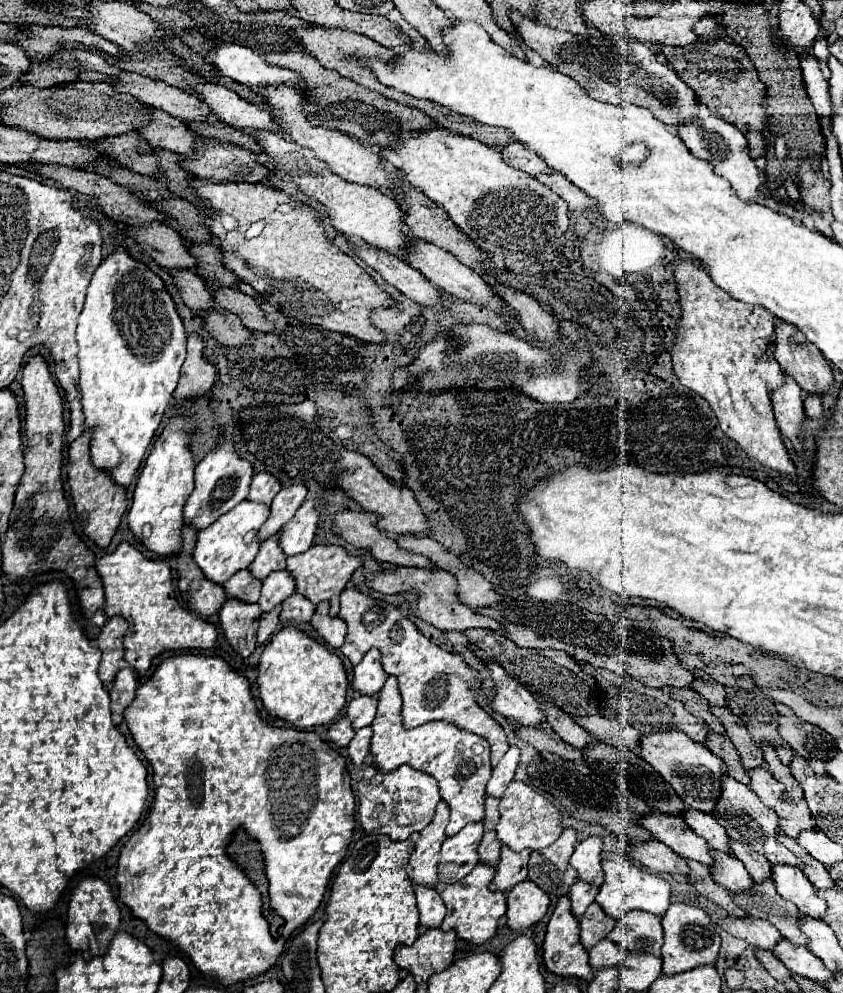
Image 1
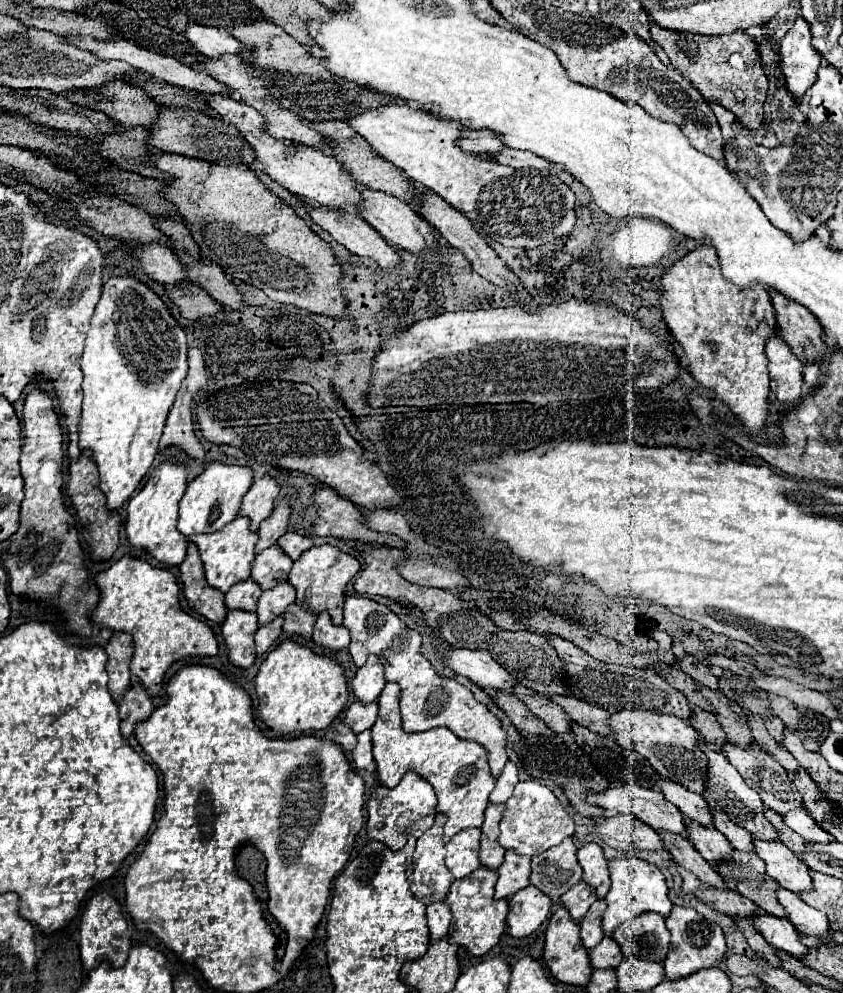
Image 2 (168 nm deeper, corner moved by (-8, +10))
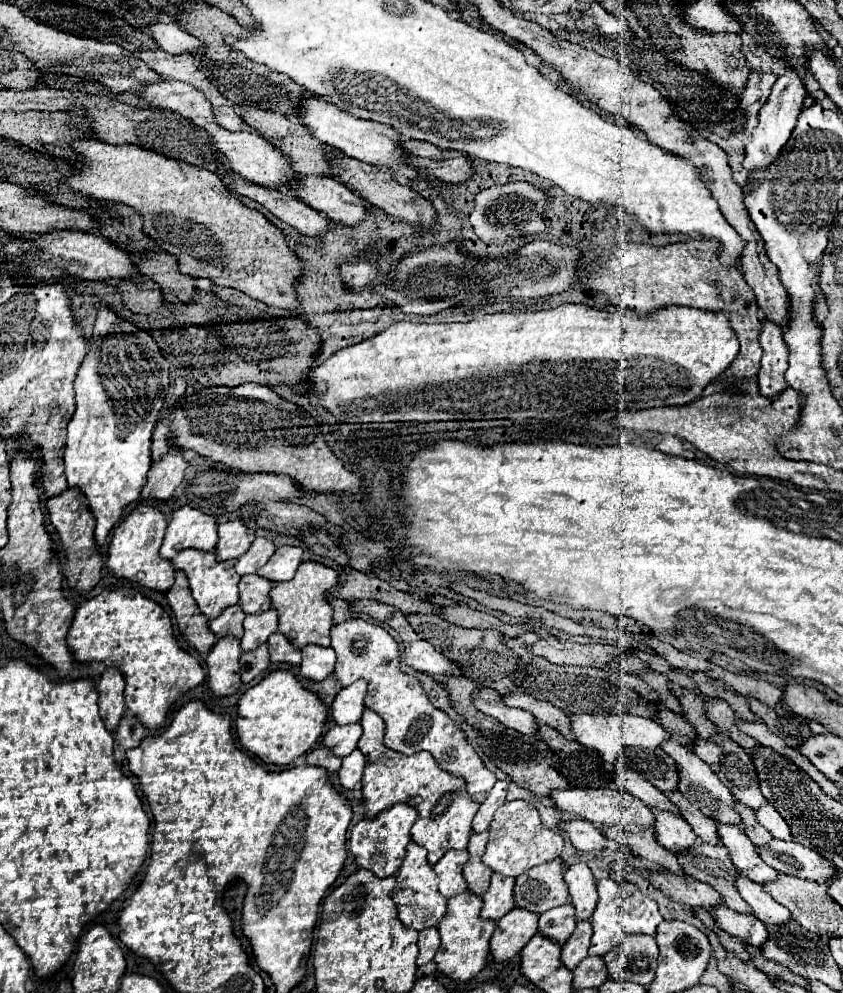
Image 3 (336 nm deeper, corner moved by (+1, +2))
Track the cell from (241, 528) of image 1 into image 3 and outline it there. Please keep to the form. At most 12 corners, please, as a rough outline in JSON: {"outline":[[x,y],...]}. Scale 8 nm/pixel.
{"outline":[[182,550],[174,570],[208,620],[238,604],[236,560]]}

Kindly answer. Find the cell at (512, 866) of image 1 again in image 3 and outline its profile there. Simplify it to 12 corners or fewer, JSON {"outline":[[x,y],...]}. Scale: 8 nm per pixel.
{"outline":[[494,872],[482,896],[484,920],[500,920],[514,908],[514,878]]}

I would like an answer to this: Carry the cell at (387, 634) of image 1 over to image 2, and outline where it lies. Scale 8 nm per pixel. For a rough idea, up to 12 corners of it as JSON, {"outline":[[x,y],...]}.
{"outline":[[347,596],[357,666],[377,654],[401,686],[405,732],[445,726],[507,762],[501,720],[421,654],[421,634],[385,604]]}

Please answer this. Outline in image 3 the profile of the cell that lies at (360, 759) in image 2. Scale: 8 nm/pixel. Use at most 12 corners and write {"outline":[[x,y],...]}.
{"outline":[[360,750],[342,758],[340,786],[352,790],[360,782],[366,760]]}

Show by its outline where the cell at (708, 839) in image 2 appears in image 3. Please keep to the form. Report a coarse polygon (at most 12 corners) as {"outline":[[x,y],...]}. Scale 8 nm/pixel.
{"outline":[[654,812],[658,844],[670,852],[694,846],[698,836],[684,818]]}

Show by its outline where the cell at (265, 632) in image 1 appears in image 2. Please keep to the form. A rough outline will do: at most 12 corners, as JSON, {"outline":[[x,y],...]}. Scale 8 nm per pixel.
{"outline":[[283,618],[263,624],[255,634],[257,656],[269,652],[281,636]]}

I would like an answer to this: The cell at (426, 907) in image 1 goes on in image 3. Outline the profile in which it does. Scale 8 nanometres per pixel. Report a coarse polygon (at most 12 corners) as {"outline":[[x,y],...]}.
{"outline":[[436,928],[418,934],[420,954],[416,964],[424,966],[440,948]]}

